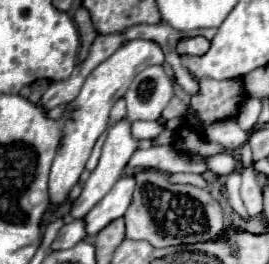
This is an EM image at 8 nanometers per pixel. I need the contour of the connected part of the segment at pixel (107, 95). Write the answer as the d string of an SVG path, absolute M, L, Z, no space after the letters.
M131 40L129 44L121 46L113 56L101 62L85 80L79 96L69 104L71 120L65 120L63 126L63 144L53 160L51 174L49 174L49 202L51 206L59 206L67 200L69 190L79 182L79 174L83 172L89 154L99 138L99 134L107 128L109 110L111 106L127 92L131 80L147 66L163 64L163 52L155 42L149 40Z

